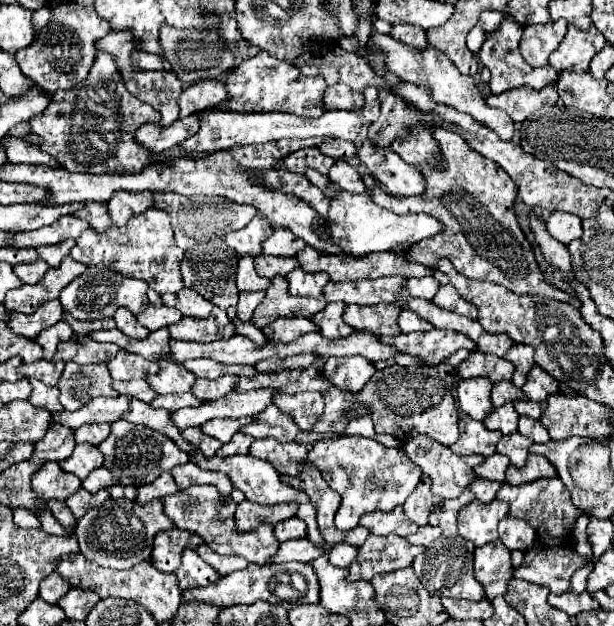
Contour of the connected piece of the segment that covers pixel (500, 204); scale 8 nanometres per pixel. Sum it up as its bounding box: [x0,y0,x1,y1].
[367,127,581,309]

